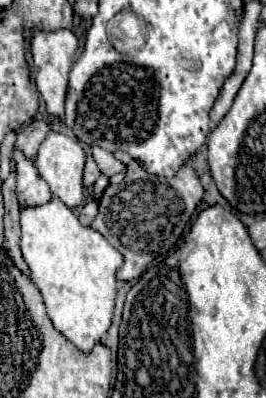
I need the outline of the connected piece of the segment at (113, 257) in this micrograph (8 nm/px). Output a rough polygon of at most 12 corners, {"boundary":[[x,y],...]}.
{"boundary":[[59,198],[21,208],[21,252],[81,352],[113,322],[123,256]]}

